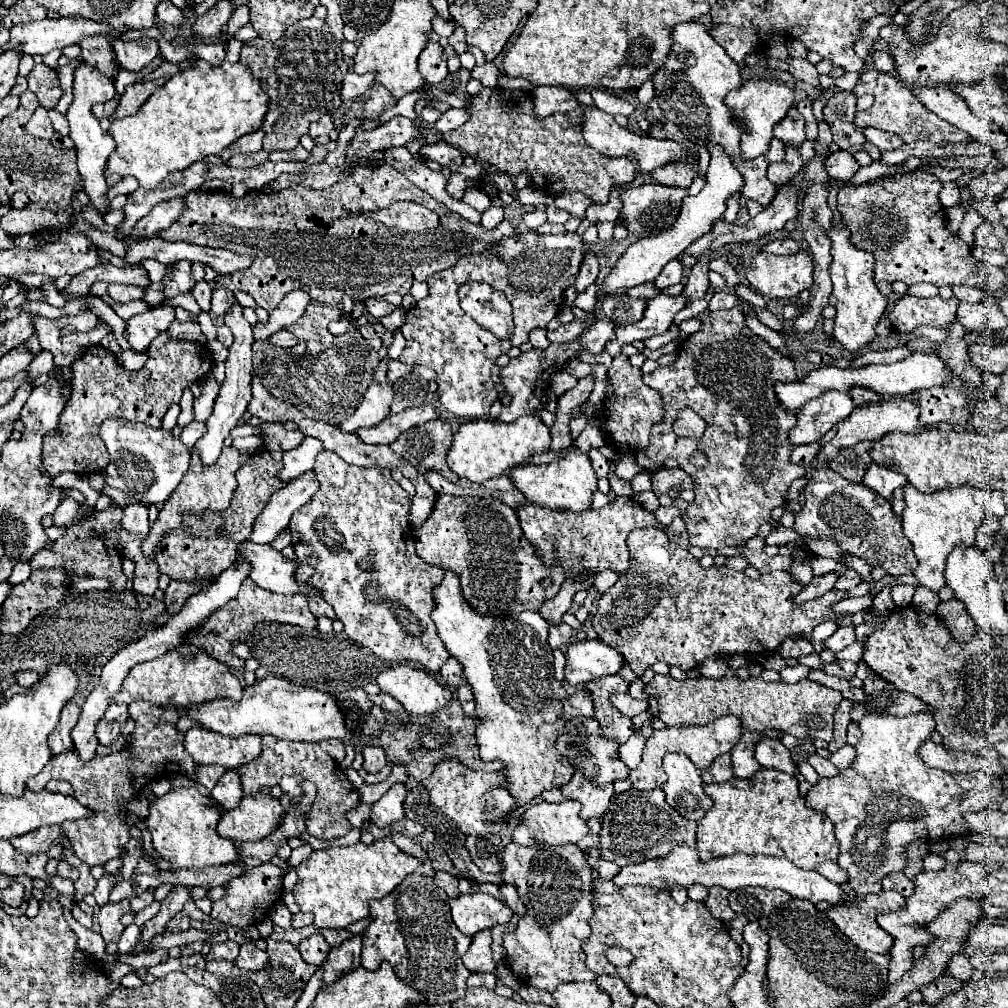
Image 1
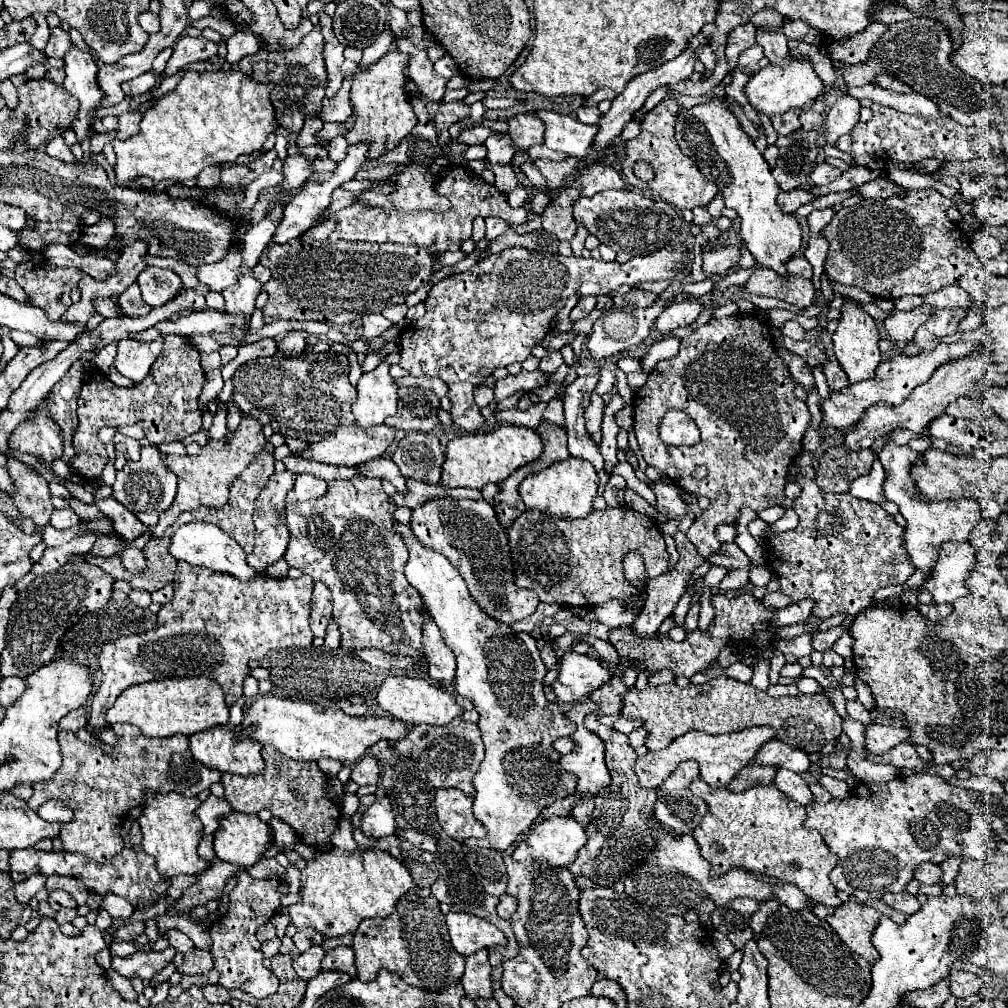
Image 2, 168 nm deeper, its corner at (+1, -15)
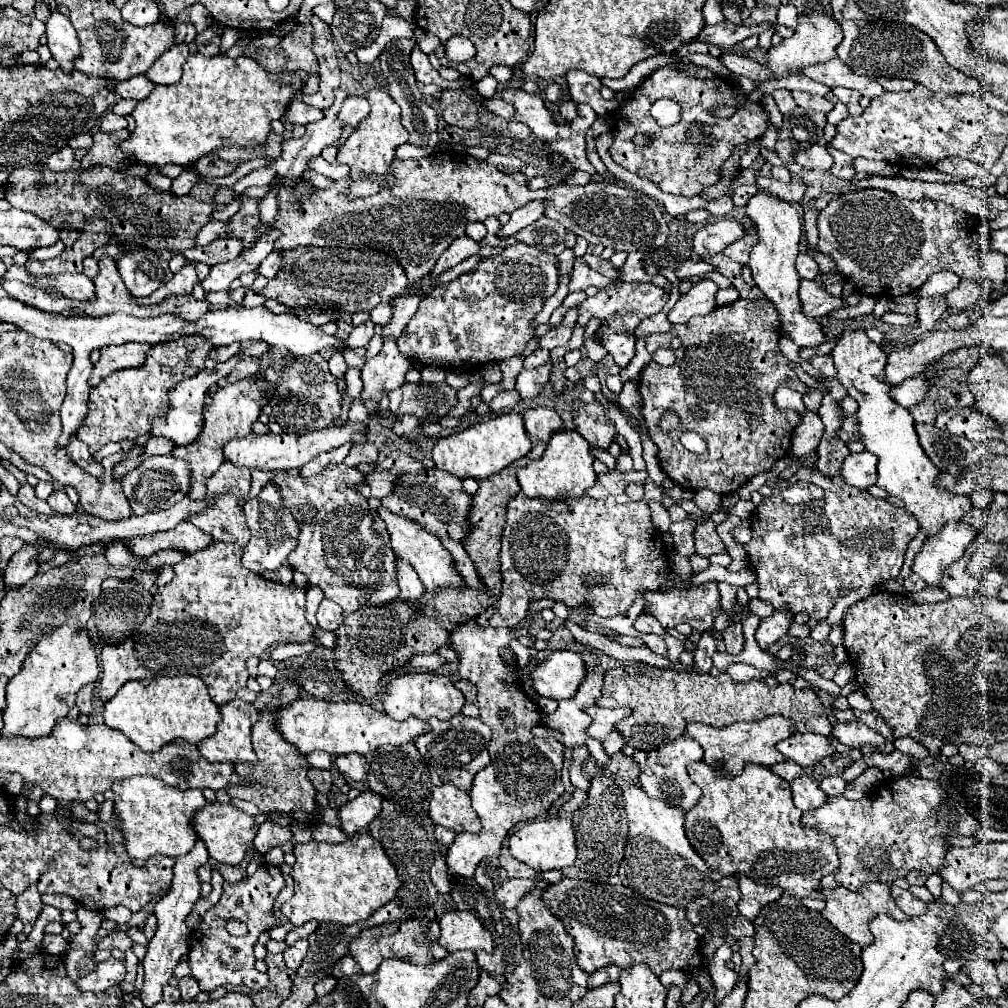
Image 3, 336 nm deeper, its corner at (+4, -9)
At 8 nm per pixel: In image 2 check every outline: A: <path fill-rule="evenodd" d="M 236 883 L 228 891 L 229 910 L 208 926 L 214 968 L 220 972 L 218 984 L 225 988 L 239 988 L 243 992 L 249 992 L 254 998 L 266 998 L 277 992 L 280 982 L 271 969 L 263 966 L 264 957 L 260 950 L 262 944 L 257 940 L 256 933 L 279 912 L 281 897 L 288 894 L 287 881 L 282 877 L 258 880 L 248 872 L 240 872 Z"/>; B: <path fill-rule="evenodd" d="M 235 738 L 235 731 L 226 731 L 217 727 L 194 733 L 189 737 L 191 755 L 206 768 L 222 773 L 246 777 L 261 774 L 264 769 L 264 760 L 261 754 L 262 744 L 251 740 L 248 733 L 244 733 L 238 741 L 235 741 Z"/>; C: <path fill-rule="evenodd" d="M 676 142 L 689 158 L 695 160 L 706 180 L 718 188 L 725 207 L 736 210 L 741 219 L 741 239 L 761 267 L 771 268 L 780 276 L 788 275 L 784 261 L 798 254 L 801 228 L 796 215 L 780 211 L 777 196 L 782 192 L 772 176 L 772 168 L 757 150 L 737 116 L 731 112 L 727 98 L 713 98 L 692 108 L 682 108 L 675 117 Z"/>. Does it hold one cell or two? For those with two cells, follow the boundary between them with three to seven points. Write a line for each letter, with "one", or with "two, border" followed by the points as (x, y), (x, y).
A: one
B: one
C: one

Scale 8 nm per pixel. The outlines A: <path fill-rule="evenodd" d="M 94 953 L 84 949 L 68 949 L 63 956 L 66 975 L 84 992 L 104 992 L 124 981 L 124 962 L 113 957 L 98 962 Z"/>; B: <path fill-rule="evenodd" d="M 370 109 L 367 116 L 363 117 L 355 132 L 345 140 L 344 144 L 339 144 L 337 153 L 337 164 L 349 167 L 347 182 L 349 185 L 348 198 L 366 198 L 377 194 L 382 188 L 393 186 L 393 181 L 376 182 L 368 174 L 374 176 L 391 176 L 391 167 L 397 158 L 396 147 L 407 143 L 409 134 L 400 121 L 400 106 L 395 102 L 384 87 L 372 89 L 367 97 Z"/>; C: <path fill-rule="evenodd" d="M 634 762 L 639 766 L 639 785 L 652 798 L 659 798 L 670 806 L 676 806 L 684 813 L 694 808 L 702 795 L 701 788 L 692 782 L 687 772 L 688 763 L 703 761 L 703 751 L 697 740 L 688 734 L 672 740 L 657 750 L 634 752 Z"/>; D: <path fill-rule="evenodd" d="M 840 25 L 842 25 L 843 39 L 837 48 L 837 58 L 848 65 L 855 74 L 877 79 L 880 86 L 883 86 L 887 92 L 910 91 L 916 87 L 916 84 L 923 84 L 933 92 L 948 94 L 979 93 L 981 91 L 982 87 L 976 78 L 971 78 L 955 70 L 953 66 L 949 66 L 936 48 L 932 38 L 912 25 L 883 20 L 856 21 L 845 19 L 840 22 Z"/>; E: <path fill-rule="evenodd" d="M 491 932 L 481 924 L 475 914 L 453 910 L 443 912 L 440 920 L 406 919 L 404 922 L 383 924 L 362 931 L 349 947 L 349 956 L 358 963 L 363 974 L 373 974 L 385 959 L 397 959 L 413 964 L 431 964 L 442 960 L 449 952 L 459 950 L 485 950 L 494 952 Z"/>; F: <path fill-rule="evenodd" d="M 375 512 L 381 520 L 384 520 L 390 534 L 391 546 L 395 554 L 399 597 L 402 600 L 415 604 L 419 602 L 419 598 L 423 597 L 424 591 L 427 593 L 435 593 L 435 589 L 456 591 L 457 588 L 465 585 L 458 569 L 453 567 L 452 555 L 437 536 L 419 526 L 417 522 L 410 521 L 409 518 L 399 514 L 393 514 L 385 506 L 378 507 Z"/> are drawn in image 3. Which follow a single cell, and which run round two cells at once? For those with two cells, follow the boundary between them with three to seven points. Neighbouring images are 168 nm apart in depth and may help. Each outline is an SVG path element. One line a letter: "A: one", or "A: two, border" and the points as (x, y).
A: one
B: one
C: one
D: two, border (876, 78), (881, 76), (902, 77), (917, 83)
E: two, border (438, 921), (437, 941), (449, 951)
F: two, border (395, 557), (398, 556), (413, 569), (425, 590)

